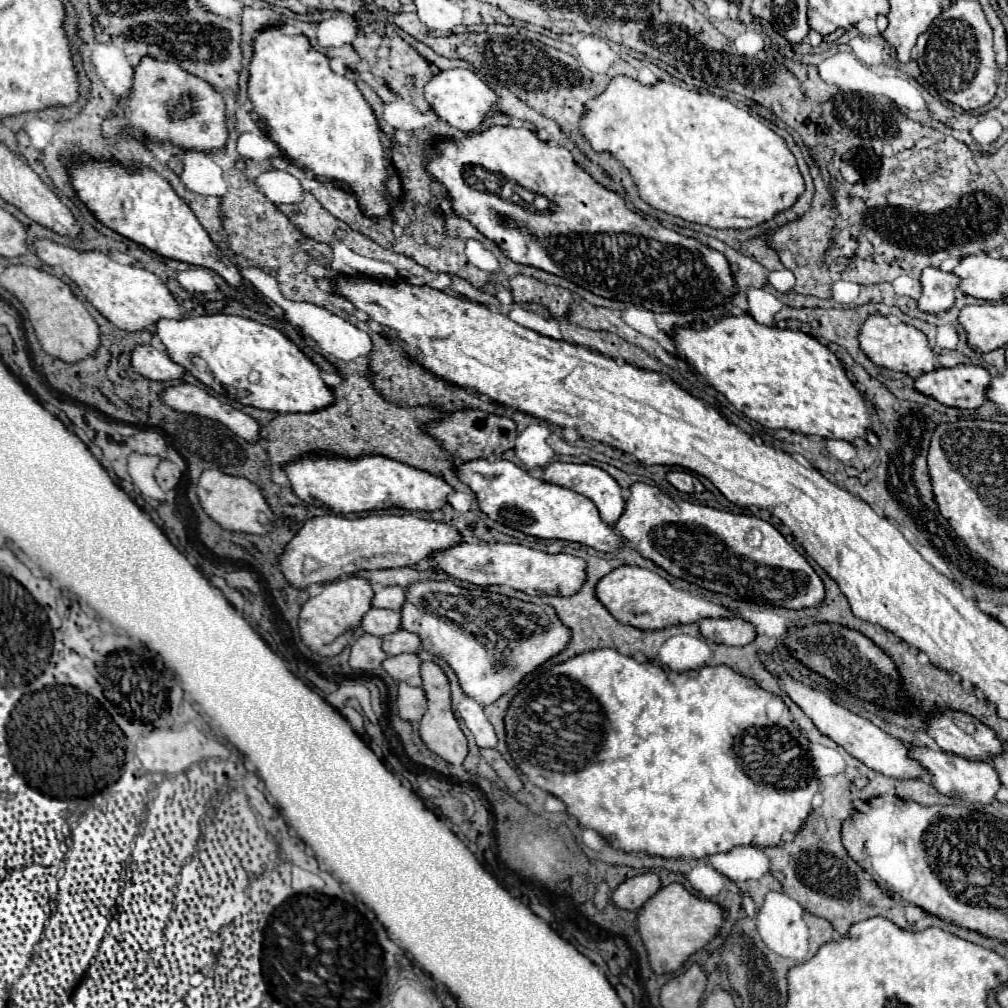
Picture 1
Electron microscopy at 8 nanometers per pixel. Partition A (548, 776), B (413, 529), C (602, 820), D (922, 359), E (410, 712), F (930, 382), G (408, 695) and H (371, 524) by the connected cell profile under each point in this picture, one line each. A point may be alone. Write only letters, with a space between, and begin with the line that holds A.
A C
B H
D
E G
F

